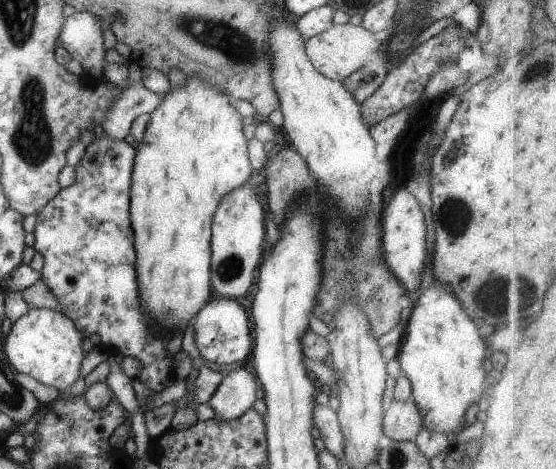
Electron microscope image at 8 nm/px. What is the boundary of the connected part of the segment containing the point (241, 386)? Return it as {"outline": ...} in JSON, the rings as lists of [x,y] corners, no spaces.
{"outline":[[[241,367],[228,372],[207,401],[216,413],[214,419],[239,418],[254,405],[256,391],[256,377],[250,371]]]}

